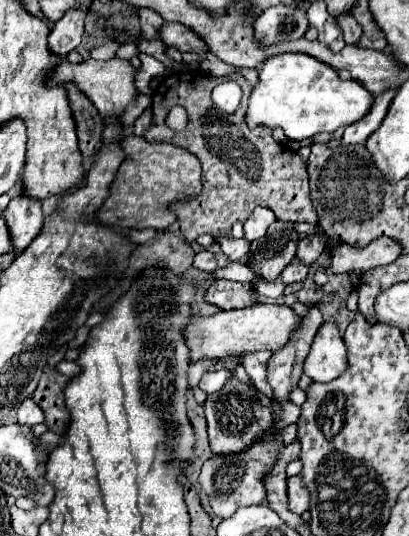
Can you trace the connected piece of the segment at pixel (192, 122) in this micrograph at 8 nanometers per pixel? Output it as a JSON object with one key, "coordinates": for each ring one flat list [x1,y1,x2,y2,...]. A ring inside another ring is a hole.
{"coordinates":[[205,72,169,74,153,92,153,124,143,134,143,138,147,142,171,142,175,146,181,146,195,154,203,166,201,196,173,206,179,218,181,234,187,242,195,242,201,234,211,234,213,238,231,236,231,226,235,222,245,222,257,206,271,208,279,220,317,224,317,214,309,198,309,178,305,162,291,148,277,144,267,128,259,126,251,130,245,124,249,94,251,86,239,72,221,78],[225,80,239,82,243,90,241,104,233,114,221,112,211,100,213,88],[173,106,183,106,187,110,189,122,183,132,173,132,165,124,165,116]]}

